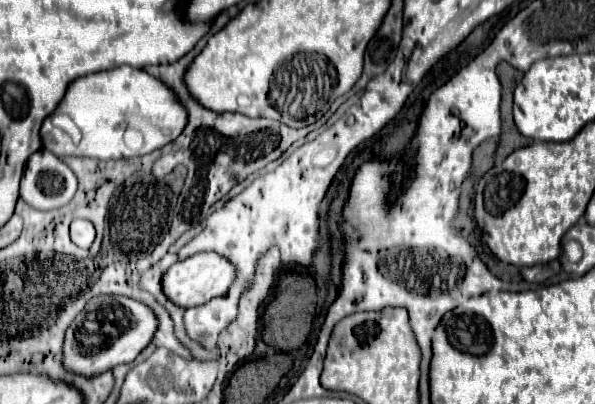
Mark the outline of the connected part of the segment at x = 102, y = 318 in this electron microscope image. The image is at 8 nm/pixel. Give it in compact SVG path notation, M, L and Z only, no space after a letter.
M125 295L95 297L85 305L85 309L67 329L63 365L69 371L81 375L97 375L121 363L131 363L153 341L157 329L159 319L153 309L149 309L149 305Z

